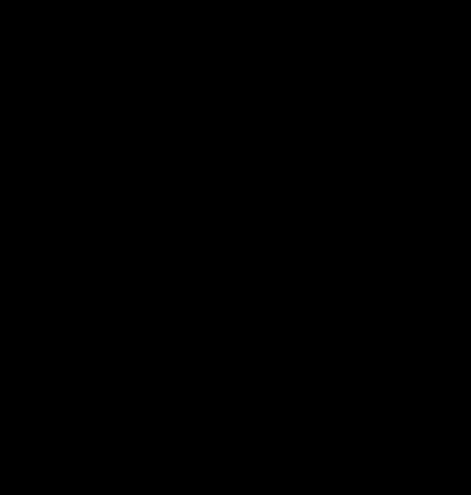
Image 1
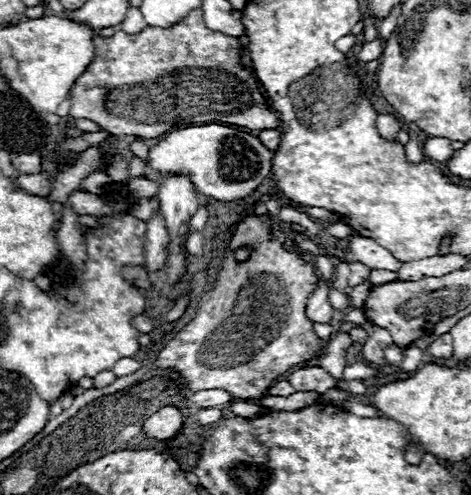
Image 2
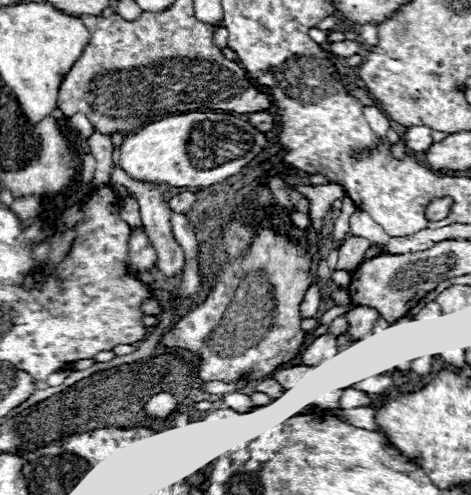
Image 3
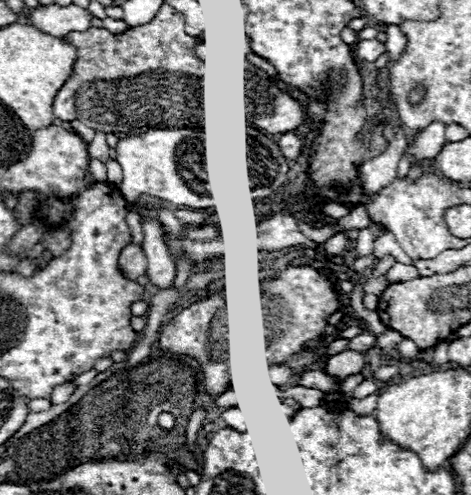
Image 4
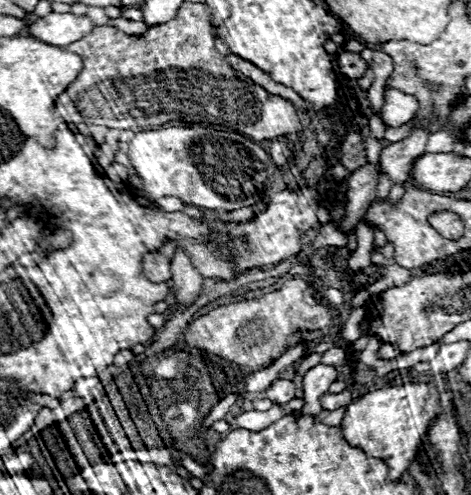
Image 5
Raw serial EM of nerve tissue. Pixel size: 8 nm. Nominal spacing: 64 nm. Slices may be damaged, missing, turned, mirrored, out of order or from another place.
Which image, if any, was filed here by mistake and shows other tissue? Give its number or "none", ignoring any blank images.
none

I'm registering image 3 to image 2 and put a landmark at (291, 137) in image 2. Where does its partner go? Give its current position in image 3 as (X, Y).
(282, 115)

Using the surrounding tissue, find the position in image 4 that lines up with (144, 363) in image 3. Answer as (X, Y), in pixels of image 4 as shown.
(140, 378)

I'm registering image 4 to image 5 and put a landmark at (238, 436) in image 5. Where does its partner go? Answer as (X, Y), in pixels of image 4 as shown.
(226, 436)

